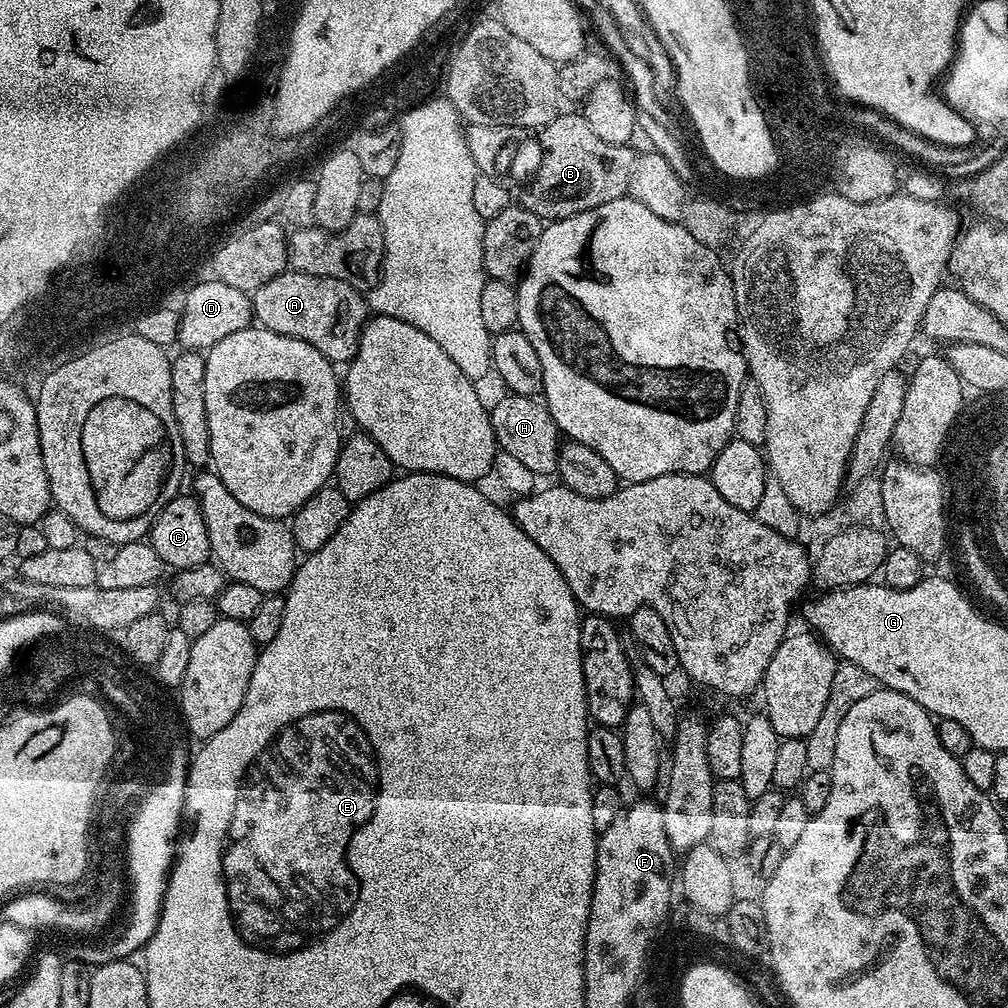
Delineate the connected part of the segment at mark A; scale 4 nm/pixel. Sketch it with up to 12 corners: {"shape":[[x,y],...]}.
{"shape":[[295,270],[251,297],[259,327],[354,359],[361,289]]}

